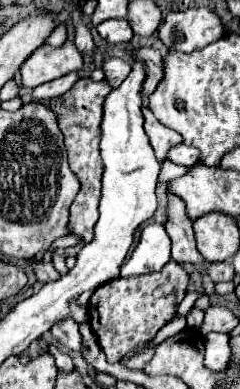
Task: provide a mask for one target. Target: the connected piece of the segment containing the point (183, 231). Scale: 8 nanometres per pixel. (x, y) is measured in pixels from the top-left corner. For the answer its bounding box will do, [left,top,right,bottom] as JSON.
[165,197,209,267]

